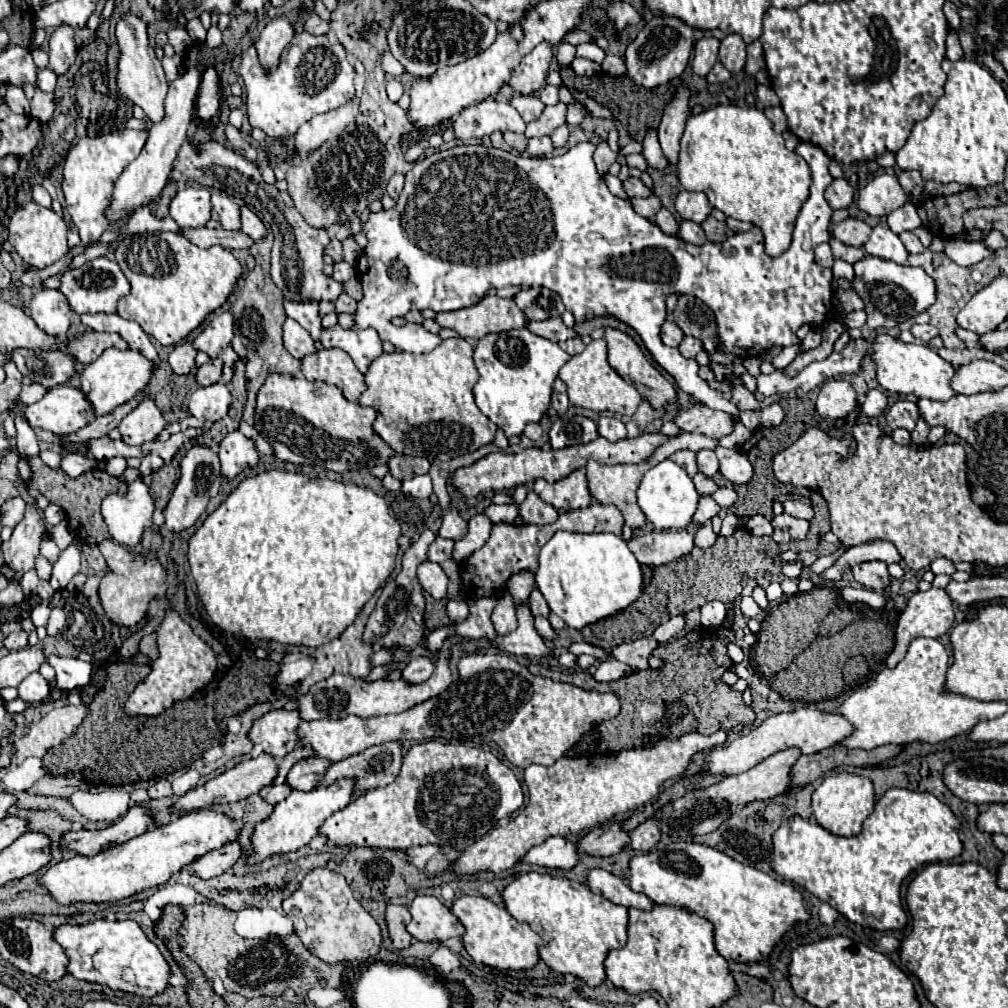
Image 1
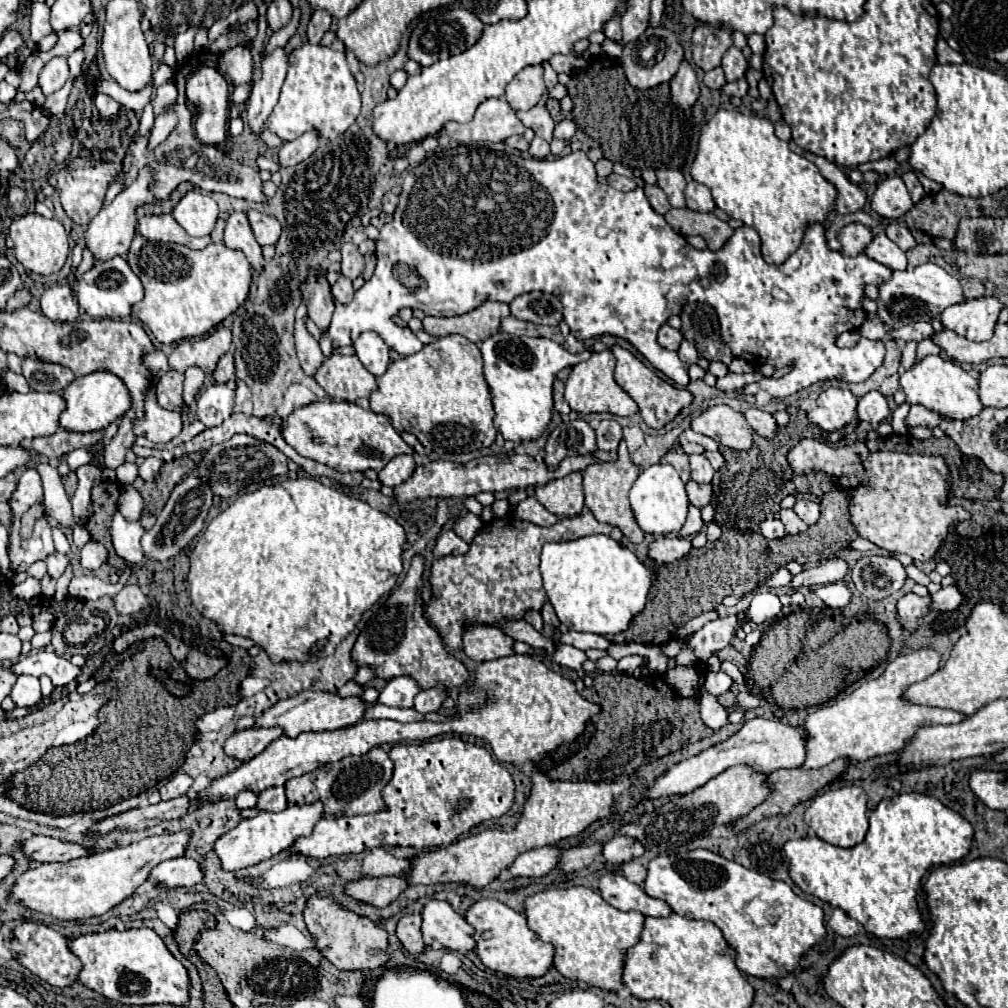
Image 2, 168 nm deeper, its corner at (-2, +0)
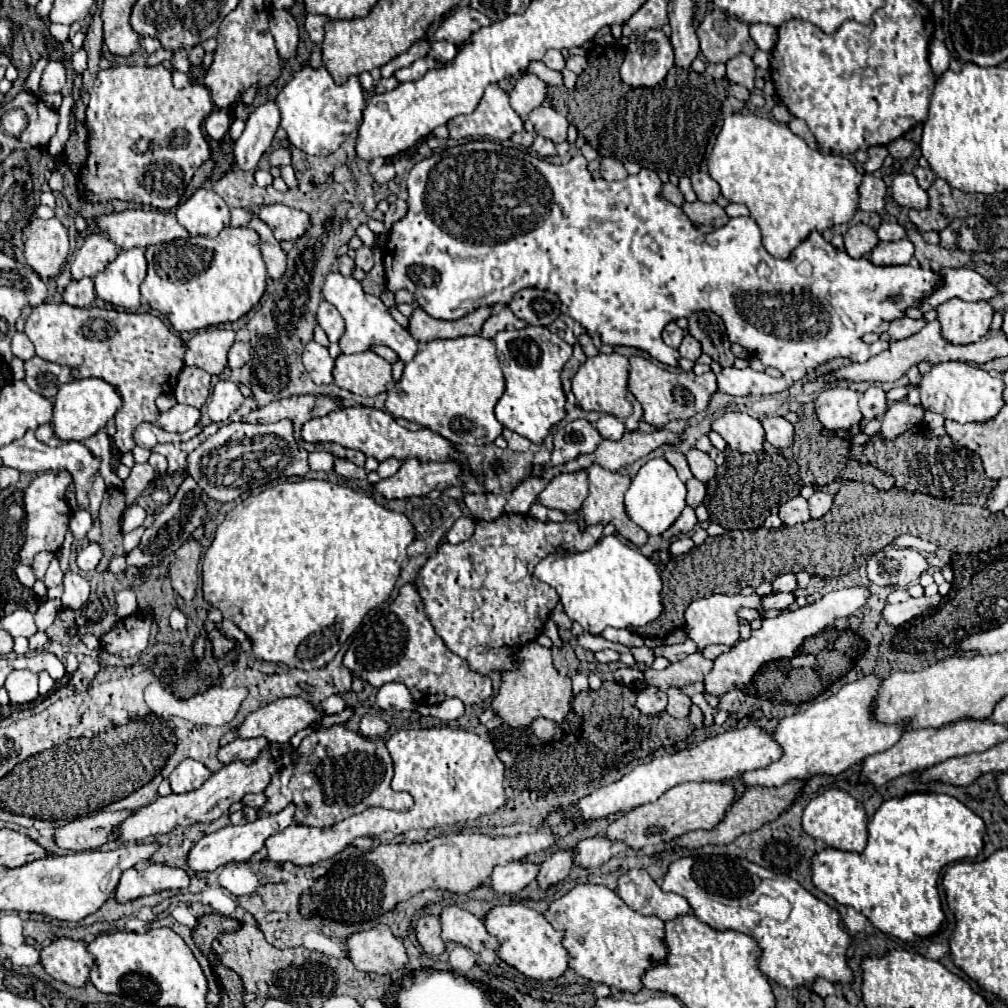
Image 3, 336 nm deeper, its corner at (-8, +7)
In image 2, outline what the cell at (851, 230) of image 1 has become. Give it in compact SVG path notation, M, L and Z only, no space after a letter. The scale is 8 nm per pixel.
M850 223L838 233L838 241L842 243L842 253L854 257L860 255L872 241L872 231L860 223Z

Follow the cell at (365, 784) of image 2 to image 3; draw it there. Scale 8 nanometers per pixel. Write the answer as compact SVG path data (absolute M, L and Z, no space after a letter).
M330 726L328 730L318 730L304 738L296 752L302 756L296 764L290 764L290 756L282 758L286 768L284 772L278 772L264 790L268 802L258 810L260 816L276 814L284 804L296 802L300 808L300 812L296 812L298 824L332 826L372 806L402 812L414 804L410 794L390 788L392 758L382 740L366 740L344 726Z

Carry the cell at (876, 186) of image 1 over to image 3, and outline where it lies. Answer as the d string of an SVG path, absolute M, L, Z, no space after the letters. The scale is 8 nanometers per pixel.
M898 174L892 180L892 200L914 210L924 210L928 206L928 194L918 186L914 174Z

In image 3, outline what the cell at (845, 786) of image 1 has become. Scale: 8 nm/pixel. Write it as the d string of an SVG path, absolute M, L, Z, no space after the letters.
M830 788L824 794L810 800L810 804L804 808L802 816L802 828L812 836L820 838L826 846L850 850L850 852L862 852L866 846L866 812L860 800L856 800L852 794L848 794L842 788Z

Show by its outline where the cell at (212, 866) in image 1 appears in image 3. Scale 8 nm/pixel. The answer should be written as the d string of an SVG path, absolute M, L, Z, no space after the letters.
M150 862L140 868L130 868L128 872L124 872L116 888L116 898L120 902L128 902L162 890L186 890L188 884L190 876L186 870L170 864Z

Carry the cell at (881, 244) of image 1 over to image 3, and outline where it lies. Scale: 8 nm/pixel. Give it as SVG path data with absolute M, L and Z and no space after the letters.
M904 238L896 242L878 242L870 252L870 260L880 266L908 264L912 254L914 254L914 246L908 238Z

